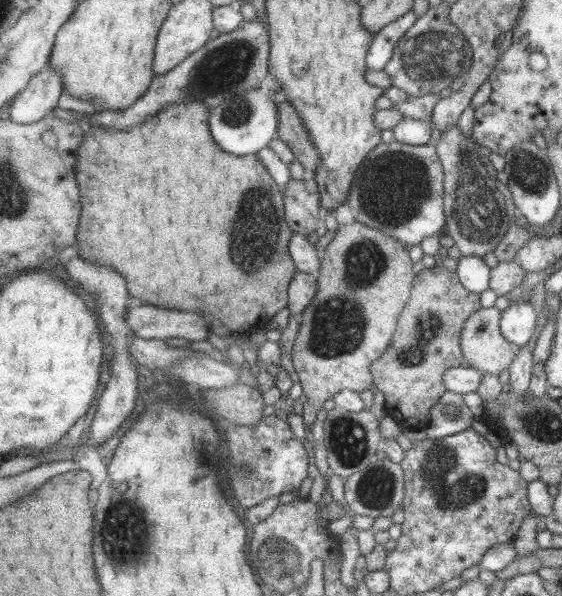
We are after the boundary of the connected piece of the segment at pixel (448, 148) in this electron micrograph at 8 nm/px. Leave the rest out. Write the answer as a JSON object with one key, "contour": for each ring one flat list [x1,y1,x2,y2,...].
{"contour":[[456,123,440,132,435,143,435,151,442,165,442,206,445,214,446,234,453,240,461,256,482,257,493,251,497,242,504,236,511,220,505,214,503,196,490,182,483,166,484,159,477,158,477,143,472,135,462,135]]}

